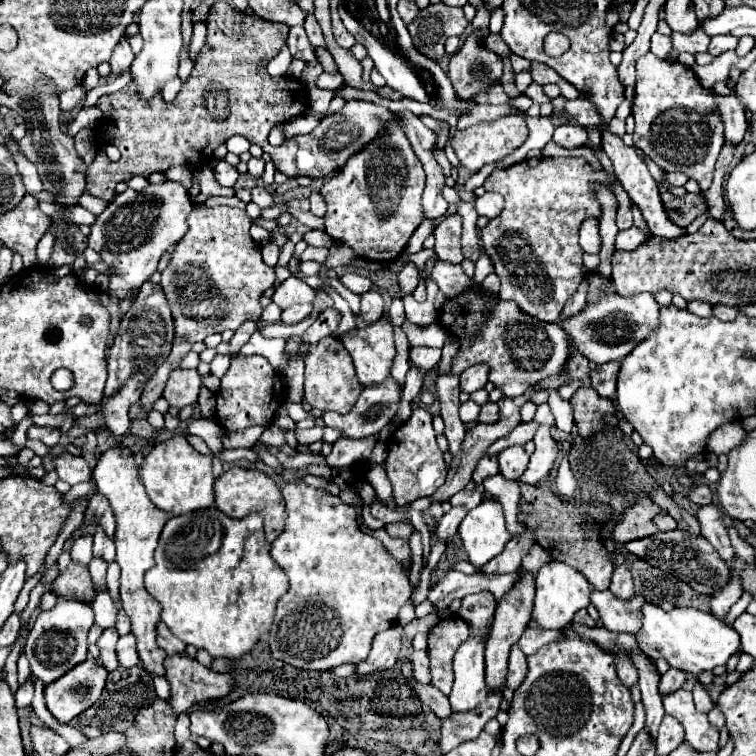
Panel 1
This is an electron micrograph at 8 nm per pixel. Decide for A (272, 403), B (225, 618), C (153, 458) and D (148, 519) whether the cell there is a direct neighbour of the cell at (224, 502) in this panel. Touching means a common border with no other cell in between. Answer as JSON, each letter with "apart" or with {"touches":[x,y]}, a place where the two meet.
{"A":"apart","B":{"touches":[244,517]},"C":{"touches":[214,491]},"D":"apart"}

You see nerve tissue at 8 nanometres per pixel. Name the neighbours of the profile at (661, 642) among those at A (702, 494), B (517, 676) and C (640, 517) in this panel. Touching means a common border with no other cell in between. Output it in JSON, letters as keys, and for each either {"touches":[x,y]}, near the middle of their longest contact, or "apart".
{"A":"apart","B":"apart","C":"apart"}

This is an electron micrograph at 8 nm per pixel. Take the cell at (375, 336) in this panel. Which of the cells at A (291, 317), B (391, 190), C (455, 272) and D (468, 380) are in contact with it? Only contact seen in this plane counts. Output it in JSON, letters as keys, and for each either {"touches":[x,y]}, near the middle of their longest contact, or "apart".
{"A":"apart","B":"apart","C":"apart","D":"apart"}

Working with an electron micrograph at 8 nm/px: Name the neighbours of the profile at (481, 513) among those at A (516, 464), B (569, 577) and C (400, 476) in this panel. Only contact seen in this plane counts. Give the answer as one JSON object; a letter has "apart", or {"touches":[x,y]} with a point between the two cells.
{"A":"apart","B":"apart","C":"apart"}

